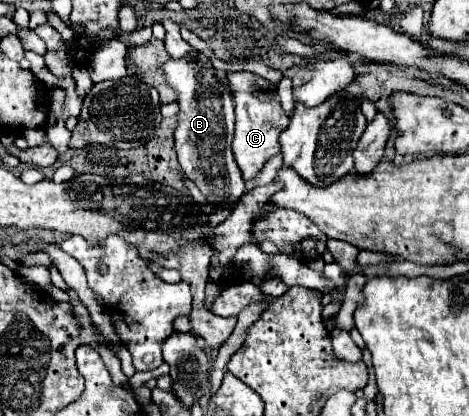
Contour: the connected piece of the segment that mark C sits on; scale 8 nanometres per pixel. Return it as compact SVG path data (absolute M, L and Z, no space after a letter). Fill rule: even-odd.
M225 72L225 78L229 80L229 88L233 92L235 98L235 134L233 134L233 154L235 160L243 172L245 180L253 180L255 174L261 170L261 166L273 156L281 152L281 144L279 144L279 134L283 132L283 126L287 126L287 114L281 108L277 90L267 88L263 92L255 90L255 82L257 82L257 74L253 72Z

